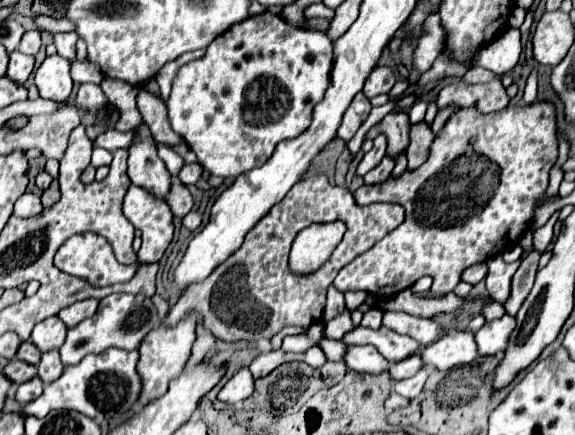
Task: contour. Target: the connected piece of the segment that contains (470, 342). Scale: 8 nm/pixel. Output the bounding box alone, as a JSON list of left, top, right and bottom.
[421,330,477,370]

